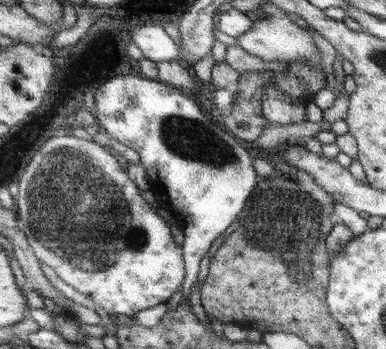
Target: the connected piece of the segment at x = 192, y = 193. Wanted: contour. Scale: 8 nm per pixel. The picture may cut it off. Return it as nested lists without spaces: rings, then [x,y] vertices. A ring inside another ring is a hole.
[[[119,75],[103,85],[94,93],[97,120],[112,138],[135,150],[140,156],[140,164],[146,169],[151,183],[150,193],[176,216],[184,233],[183,253],[186,256],[186,281],[180,301],[189,304],[191,287],[197,281],[199,262],[209,251],[213,241],[223,234],[243,211],[245,201],[254,193],[257,172],[249,151],[245,151],[235,137],[225,133],[219,125],[205,117],[201,107],[189,99],[179,89],[135,75]]]

